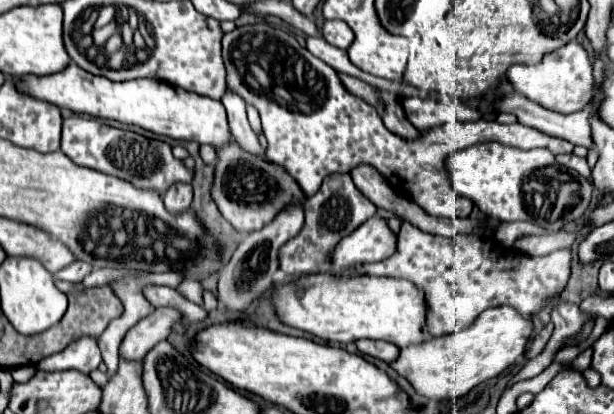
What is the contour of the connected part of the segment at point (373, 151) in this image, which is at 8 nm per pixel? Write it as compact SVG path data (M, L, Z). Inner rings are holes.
M267 23L245 25L245 27L237 27L235 31L227 33L223 37L223 61L227 67L227 87L231 87L245 101L249 101L251 105L257 107L263 133L267 139L267 159L283 165L295 177L295 181L301 185L301 189L307 195L313 195L319 189L325 175L349 173L359 163L371 163L387 179L387 183L393 189L397 189L397 191L401 189L403 193L411 195L411 199L421 209L425 209L427 215L463 219L463 217L469 217L473 203L467 197L461 197L451 186L447 173L447 159L451 157L451 153L471 147L471 145L487 143L487 141L499 141L503 145L513 145L519 149L545 147L555 155L573 151L573 145L569 141L541 133L533 127L527 127L521 123L501 125L497 121L483 121L483 119L469 121L469 123L453 121L453 123L447 123L443 127L435 127L435 129L423 133L417 141L405 141L405 139L393 135L391 131L387 131L379 113L371 105L353 97L343 87L335 69L331 69L327 63L323 63L321 59L311 55L305 47L301 47L297 43L295 37L291 37L289 33L275 29Z

